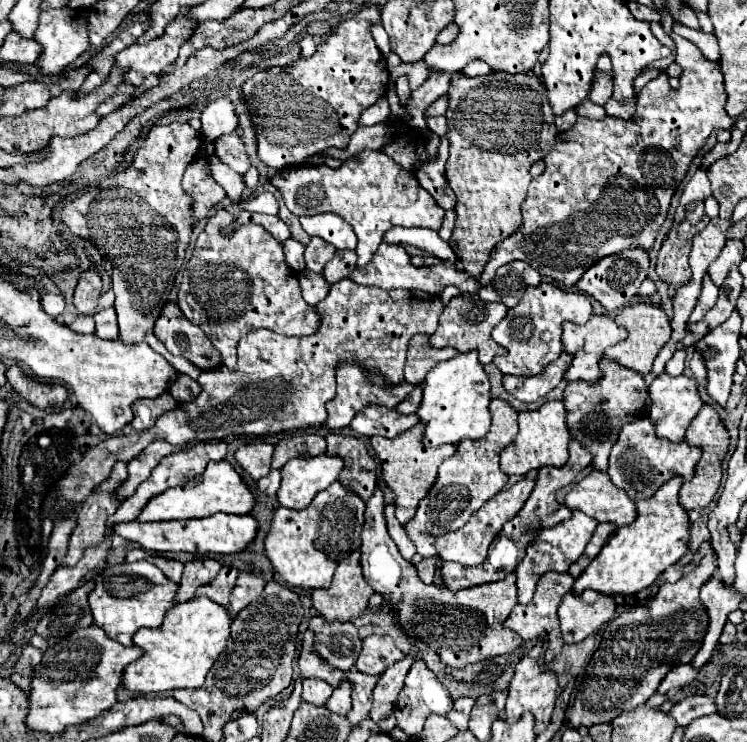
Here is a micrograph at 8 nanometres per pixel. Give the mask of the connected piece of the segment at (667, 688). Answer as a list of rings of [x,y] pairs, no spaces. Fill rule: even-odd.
[[[691,664],[675,666],[675,670],[671,670],[671,674],[667,674],[667,678],[663,678],[657,692],[659,694],[669,694],[669,692],[675,692],[675,690],[681,690],[681,688],[689,686],[695,676],[697,676],[697,670]]]

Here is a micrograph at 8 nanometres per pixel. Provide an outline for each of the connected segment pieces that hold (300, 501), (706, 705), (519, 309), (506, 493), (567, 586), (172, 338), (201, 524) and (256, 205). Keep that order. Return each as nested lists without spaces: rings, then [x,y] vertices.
[[[319,454],[315,458],[293,458],[283,468],[281,488],[277,492],[277,500],[281,506],[303,510],[311,504],[317,492],[325,490],[331,482],[339,478],[343,468],[343,460],[337,456]]]
[[[693,694],[693,696],[677,702],[669,714],[673,714],[673,718],[677,720],[677,724],[687,726],[695,718],[707,716],[707,714],[713,714],[713,712],[717,712],[717,706],[715,706],[715,702],[709,696]]]
[[[541,282],[539,286],[527,286],[521,302],[509,308],[507,316],[493,328],[493,338],[509,350],[507,356],[497,356],[493,364],[503,374],[513,376],[535,376],[547,364],[561,356],[561,324],[565,320],[571,322],[587,322],[593,314],[591,302],[583,292],[567,292],[553,284]]]
[[[531,478],[519,480],[519,482],[513,484],[511,488],[501,490],[499,494],[495,494],[495,498],[489,498],[489,500],[469,518],[469,522],[467,522],[463,528],[439,536],[439,538],[435,540],[435,546],[437,546],[437,552],[439,552],[441,560],[443,560],[443,562],[449,562],[449,560],[451,560],[451,562],[459,562],[459,564],[463,564],[463,566],[479,566],[479,564],[483,564],[485,558],[487,558],[489,544],[491,544],[493,538],[499,534],[499,530],[503,528],[503,524],[505,524],[507,520],[515,518],[515,514],[523,508],[523,504],[525,504],[525,500],[529,498],[533,486],[535,486],[535,480],[531,480]]]
[[[547,572],[543,574],[543,578],[539,578],[537,582],[537,590],[535,596],[529,604],[517,604],[509,618],[505,620],[505,626],[515,630],[517,634],[521,634],[523,640],[531,640],[531,638],[543,638],[547,644],[547,652],[545,652],[545,662],[551,662],[563,648],[563,638],[559,634],[559,618],[557,618],[557,606],[561,602],[561,596],[567,594],[567,590],[571,590],[573,586],[573,578],[569,572],[563,574],[555,574],[555,572]]]
[[[167,302],[157,318],[155,336],[171,354],[187,358],[199,370],[215,370],[221,366],[221,354],[215,350],[209,336],[199,326],[191,324],[175,302]]]
[[[213,514],[203,520],[187,522],[123,522],[115,526],[115,534],[139,542],[143,548],[153,552],[189,552],[189,554],[237,554],[243,552],[257,536],[259,524],[253,516],[231,516],[231,514]]]
[[[264,192],[257,196],[255,199],[241,204],[244,210],[250,212],[263,213],[268,215],[278,214],[278,202],[275,196],[270,192]]]

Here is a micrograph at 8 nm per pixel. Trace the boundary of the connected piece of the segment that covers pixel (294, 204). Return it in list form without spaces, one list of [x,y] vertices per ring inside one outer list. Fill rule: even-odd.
[[[363,150],[357,156],[343,160],[343,164],[333,170],[329,166],[291,166],[279,170],[271,179],[271,184],[281,192],[285,206],[295,216],[313,216],[321,212],[335,212],[345,222],[349,222],[357,234],[357,256],[359,266],[367,266],[379,248],[383,234],[393,226],[403,228],[431,228],[439,230],[445,210],[439,208],[433,196],[421,188],[413,174],[401,170],[389,156],[379,150]]]

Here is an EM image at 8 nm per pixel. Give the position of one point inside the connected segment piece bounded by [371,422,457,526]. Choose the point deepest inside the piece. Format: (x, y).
(410, 468)

